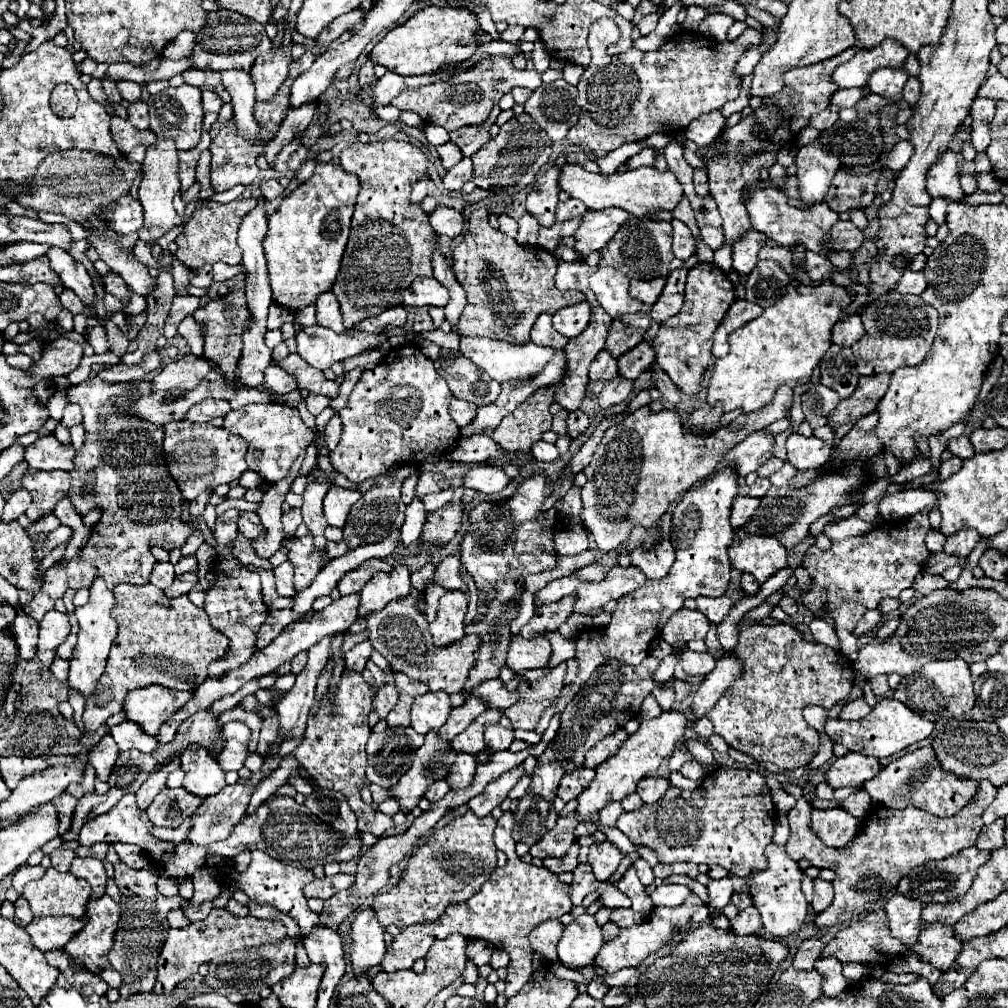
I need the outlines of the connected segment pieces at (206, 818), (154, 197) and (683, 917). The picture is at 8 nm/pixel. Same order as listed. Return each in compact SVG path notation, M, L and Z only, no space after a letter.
M252 774L250 780L240 780L238 784L234 786L226 786L218 796L210 796L202 802L202 810L194 812L192 816L192 826L190 826L190 832L186 836L186 840L190 844L196 844L196 846L208 846L212 842L218 842L218 840L226 840L230 834L232 834L232 828L242 820L242 814L246 812L246 806L250 802L250 796L256 788L256 784L262 780L262 774Z
M156 140L156 146L148 148L148 152L146 152L142 170L144 170L144 180L138 190L138 200L144 206L144 228L138 234L140 234L142 242L150 244L150 242L158 240L160 236L164 236L166 232L170 232L174 226L182 224L180 216L176 214L176 210L172 206L172 198L180 190L178 150L174 148L174 144L170 144L170 140Z
M688 896L680 906L676 908L668 908L668 906L656 906L652 912L650 912L650 920L648 922L642 922L638 926L630 926L630 928L624 928L620 930L618 938L610 940L610 942L604 942L604 946L600 948L594 964L604 968L606 972L618 972L622 968L628 968L628 966L638 966L642 960L646 960L650 954L658 952L664 944L668 944L674 936L674 928L680 926L680 928L690 928L690 916L692 912L696 912L700 908L700 898L698 896Z

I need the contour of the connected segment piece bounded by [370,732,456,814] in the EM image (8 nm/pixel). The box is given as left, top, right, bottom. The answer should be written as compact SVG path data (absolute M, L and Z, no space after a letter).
M436 732L426 734L424 746L418 748L418 752L416 752L416 756L414 756L414 762L412 762L410 770L400 778L400 782L398 782L396 786L392 786L390 790L380 790L380 786L370 784L370 792L372 792L374 802L380 804L380 802L384 802L384 800L388 800L388 798L396 798L396 800L400 802L400 812L404 812L404 814L412 812L412 810L418 806L420 798L424 796L428 784L432 784L432 782L438 780L438 778L446 778L446 768L450 768L450 762L454 762L454 758L456 758L456 754L450 752L450 744L448 744L448 742L438 740Z

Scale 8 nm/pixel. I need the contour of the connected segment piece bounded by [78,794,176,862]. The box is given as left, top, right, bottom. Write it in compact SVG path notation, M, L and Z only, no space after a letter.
M126 794L110 812L102 814L102 816L96 816L94 820L88 820L88 824L80 832L80 840L78 842L82 846L94 846L96 842L106 842L106 844L132 842L132 844L138 844L140 848L144 848L154 862L168 862L174 856L174 848L176 846L170 844L170 842L160 842L160 840L152 838L148 834L148 826L150 826L150 820L148 820L146 812L138 812L138 808L134 804L134 794Z

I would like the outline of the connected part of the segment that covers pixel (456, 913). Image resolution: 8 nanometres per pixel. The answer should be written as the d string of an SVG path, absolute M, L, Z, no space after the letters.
M512 812L502 814L498 820L494 838L496 838L496 848L506 852L508 862L504 868L496 868L490 876L490 880L476 892L470 900L462 904L452 904L446 908L446 912L428 924L418 924L418 926L408 926L404 928L388 946L380 970L382 972L394 972L394 970L408 970L418 958L424 958L428 948L436 940L444 940L450 934L462 934L468 940L486 940L492 942L492 946L508 952L510 962L508 962L508 976L506 976L506 998L516 996L522 986L530 980L532 976L532 946L528 942L528 934L542 922L560 918L570 912L572 902L568 896L568 884L562 884L550 870L538 868L532 864L524 864L520 856L514 850L514 840L510 836L512 832Z

